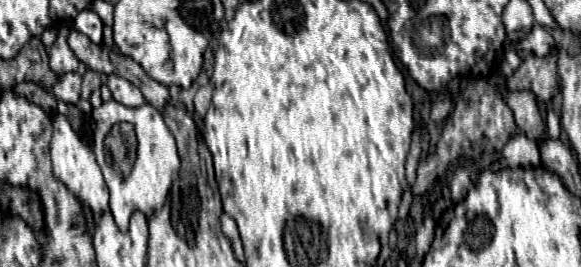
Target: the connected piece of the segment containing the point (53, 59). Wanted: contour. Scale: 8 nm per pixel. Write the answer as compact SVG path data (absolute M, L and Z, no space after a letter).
M61 27L57 41L49 49L49 65L53 73L57 75L77 71L77 65L79 65L77 57L73 55L73 51L67 45L67 33L69 33L69 27Z

